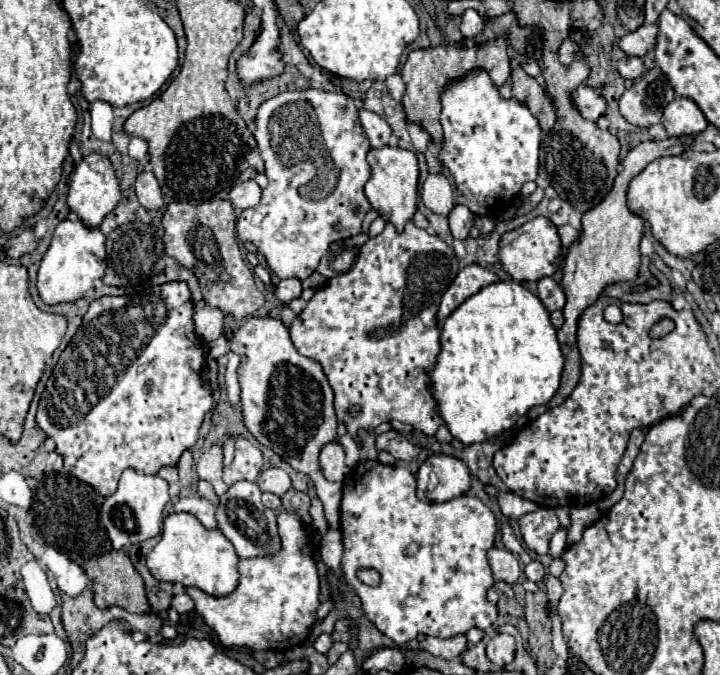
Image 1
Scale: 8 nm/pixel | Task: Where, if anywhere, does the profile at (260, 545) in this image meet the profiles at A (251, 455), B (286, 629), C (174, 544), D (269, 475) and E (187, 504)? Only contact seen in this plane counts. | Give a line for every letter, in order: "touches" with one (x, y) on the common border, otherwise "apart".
A: touches (243, 479)
B: touches (275, 552)
C: touches (229, 541)
D: touches (259, 487)
E: touches (215, 517)

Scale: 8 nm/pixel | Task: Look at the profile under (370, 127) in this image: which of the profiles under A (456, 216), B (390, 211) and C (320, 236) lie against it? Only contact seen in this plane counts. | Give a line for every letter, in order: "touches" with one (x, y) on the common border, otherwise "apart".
A: apart
B: touches (379, 147)
C: touches (363, 128)

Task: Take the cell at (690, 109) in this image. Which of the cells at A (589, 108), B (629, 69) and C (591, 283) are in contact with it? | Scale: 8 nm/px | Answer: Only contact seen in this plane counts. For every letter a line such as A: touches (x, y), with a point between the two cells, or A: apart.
A: apart
B: apart
C: touches (682, 135)

